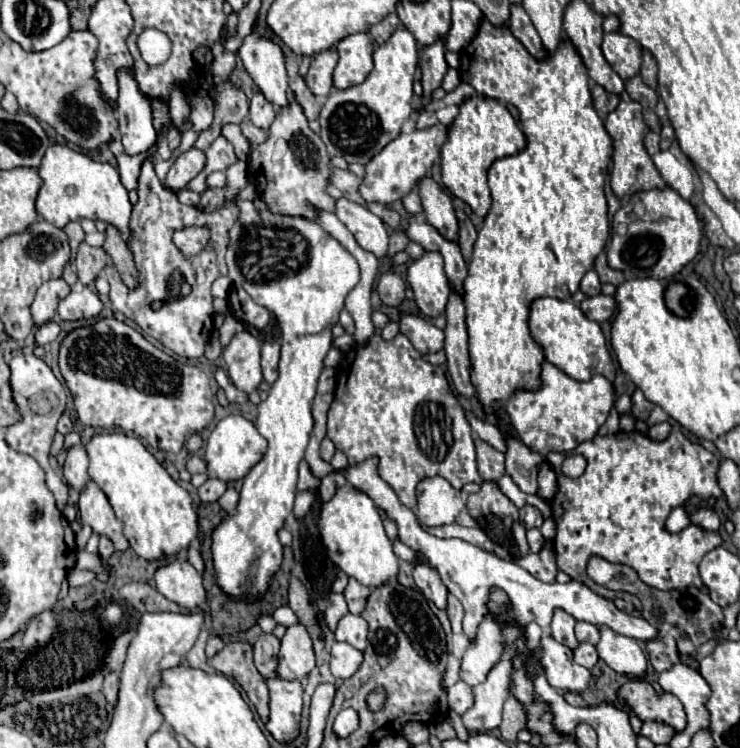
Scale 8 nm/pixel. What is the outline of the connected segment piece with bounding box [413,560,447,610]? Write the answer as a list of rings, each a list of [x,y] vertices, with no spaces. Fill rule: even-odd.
[[[417,560],[415,570],[413,570],[413,578],[427,600],[431,600],[441,610],[447,606],[447,588],[439,580],[439,574],[429,564]]]

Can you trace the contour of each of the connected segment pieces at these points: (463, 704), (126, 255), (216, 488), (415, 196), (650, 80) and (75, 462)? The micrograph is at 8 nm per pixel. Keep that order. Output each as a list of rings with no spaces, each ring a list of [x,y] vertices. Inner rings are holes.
[[[463,680],[447,688],[447,694],[449,694],[449,708],[455,710],[457,714],[463,714],[467,708],[471,708],[471,686],[463,684]]]
[[[107,226],[105,230],[105,244],[103,244],[103,250],[111,256],[113,260],[113,266],[117,268],[117,272],[121,274],[121,280],[127,284],[127,286],[135,286],[137,284],[137,270],[135,270],[135,264],[133,264],[133,256],[131,256],[131,250],[127,246],[127,242],[123,240],[123,234],[115,228],[115,226]]]
[[[207,480],[203,486],[197,488],[197,494],[201,498],[201,502],[217,502],[223,492],[227,490],[227,484],[221,480]]]
[[[415,190],[415,192],[407,194],[407,196],[403,198],[403,206],[405,206],[405,210],[407,210],[409,214],[413,214],[413,212],[421,214],[421,212],[423,212],[423,206],[421,206],[421,198],[419,198],[419,192]]]
[[[643,50],[643,64],[639,74],[643,76],[645,84],[651,84],[651,88],[657,88],[657,62],[649,50]]]
[[[73,446],[67,454],[67,460],[65,460],[65,468],[63,468],[63,476],[69,484],[69,488],[81,492],[87,482],[89,482],[89,476],[87,476],[87,454],[83,452],[83,446]]]

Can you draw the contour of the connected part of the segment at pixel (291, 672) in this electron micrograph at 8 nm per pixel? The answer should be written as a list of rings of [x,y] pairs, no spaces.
[[[303,624],[289,626],[279,652],[277,674],[283,680],[301,680],[315,668],[313,642]]]

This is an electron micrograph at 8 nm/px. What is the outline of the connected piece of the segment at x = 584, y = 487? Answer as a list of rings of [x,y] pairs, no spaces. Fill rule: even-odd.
[[[635,430],[595,436],[579,444],[575,454],[581,454],[587,460],[587,468],[579,478],[567,478],[561,474],[565,454],[547,454],[547,462],[557,474],[559,484],[559,490],[551,500],[553,520],[557,524],[553,544],[559,570],[609,600],[615,600],[621,594],[605,590],[587,576],[585,568],[591,556],[629,564],[651,588],[701,588],[703,582],[697,570],[699,562],[711,548],[721,546],[721,536],[715,532],[703,532],[703,528],[695,526],[687,526],[679,534],[669,534],[665,530],[665,520],[675,506],[687,504],[693,494],[705,500],[709,496],[723,496],[719,484],[715,484],[715,468],[719,466],[719,460],[701,444],[691,442],[683,432],[671,432],[667,440],[655,442]]]

